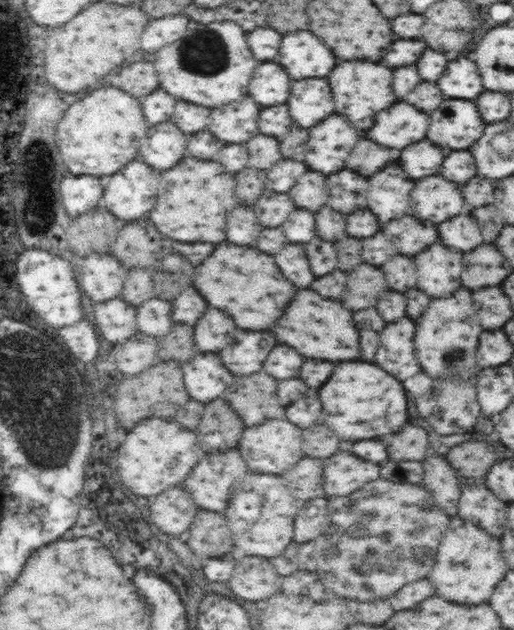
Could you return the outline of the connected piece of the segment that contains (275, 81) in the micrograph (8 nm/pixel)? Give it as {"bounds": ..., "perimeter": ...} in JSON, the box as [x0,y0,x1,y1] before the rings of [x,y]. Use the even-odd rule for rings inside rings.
{"bounds":[249,63,289,107],"perimeter":[[[263,63],[253,73],[249,93],[253,99],[265,107],[281,105],[289,99],[289,75],[277,63]]]}

